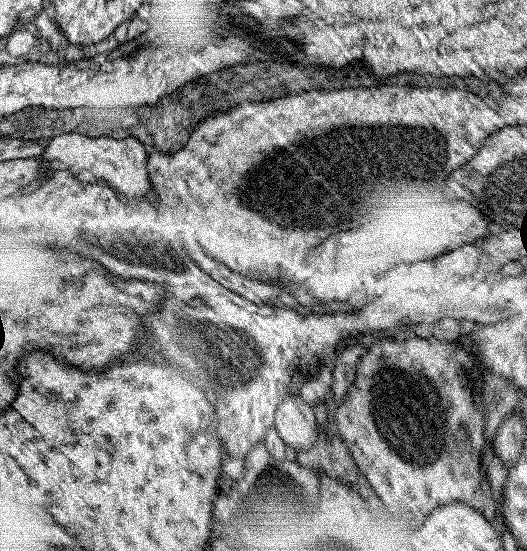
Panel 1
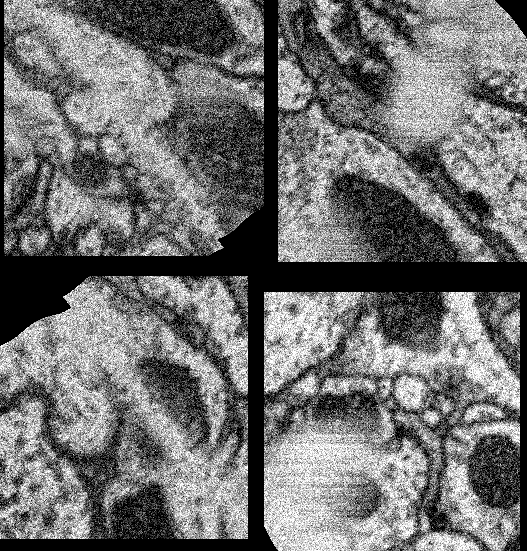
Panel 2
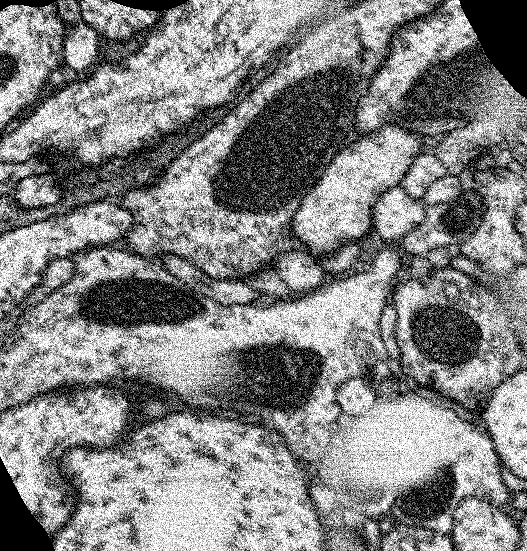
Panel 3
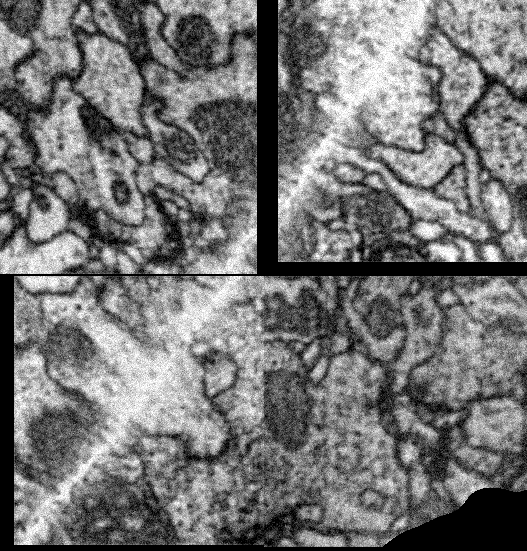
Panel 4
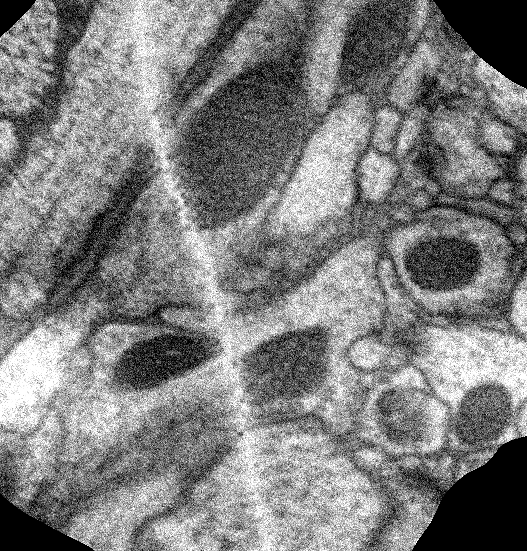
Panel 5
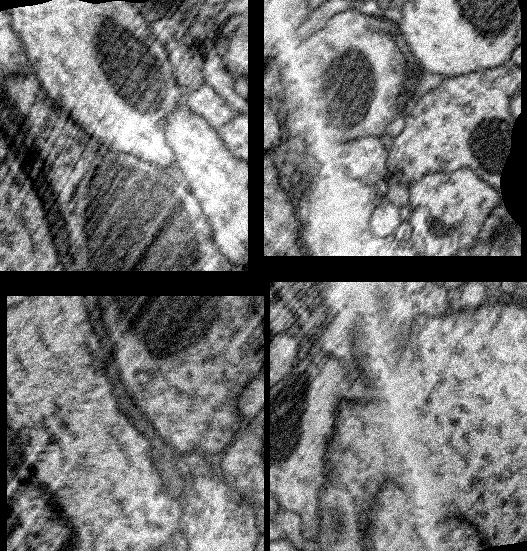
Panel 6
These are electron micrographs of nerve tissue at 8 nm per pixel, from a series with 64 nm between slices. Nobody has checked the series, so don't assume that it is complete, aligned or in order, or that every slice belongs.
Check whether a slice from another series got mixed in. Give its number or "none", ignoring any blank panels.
4

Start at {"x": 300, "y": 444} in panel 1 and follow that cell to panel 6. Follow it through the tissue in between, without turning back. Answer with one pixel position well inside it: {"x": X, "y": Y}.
{"x": 385, "y": 219}

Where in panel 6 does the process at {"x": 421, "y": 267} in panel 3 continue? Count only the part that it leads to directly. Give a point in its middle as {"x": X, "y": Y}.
{"x": 299, "y": 121}

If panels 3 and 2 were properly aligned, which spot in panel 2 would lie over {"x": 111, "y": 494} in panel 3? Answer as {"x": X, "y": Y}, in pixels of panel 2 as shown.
{"x": 0, "y": 435}

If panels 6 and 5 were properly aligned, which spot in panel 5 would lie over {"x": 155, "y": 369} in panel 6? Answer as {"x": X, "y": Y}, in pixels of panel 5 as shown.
{"x": 152, "y": 225}

